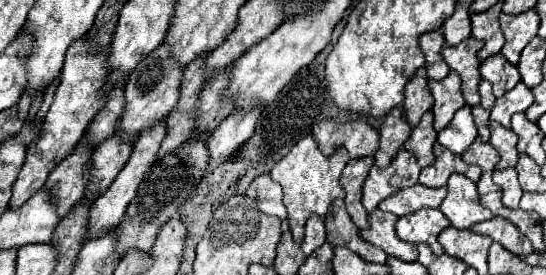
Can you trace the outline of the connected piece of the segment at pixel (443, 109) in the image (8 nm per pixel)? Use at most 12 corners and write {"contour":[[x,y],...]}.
{"contour":[[460,77],[428,81],[436,99],[434,129],[442,131],[466,105]]}

